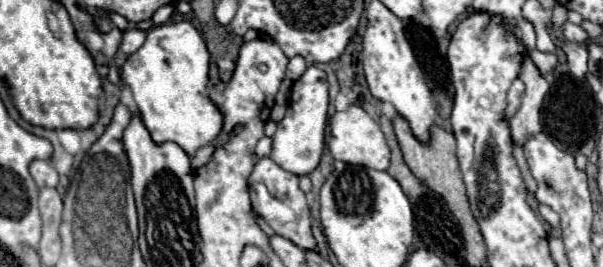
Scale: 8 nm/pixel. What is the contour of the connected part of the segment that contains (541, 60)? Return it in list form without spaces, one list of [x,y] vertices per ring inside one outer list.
[[[533,51],[533,53],[531,53],[531,57],[533,57],[535,65],[537,65],[543,73],[549,73],[549,71],[555,67],[555,63],[557,63],[557,55],[553,55],[553,53]]]

